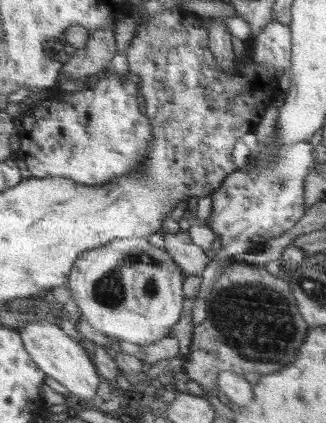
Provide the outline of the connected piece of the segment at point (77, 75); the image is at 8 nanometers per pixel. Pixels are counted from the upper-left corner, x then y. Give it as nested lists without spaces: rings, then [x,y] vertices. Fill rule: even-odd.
[[[108,27],[90,32],[87,40],[84,49],[77,50],[74,56],[64,60],[62,71],[66,77],[83,80],[94,73],[104,71],[117,54],[115,34]]]

